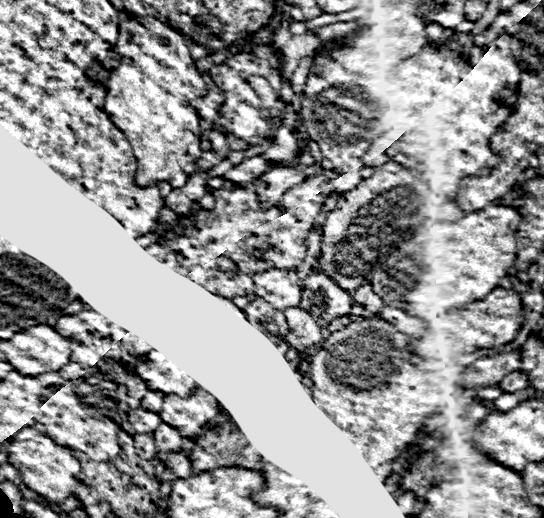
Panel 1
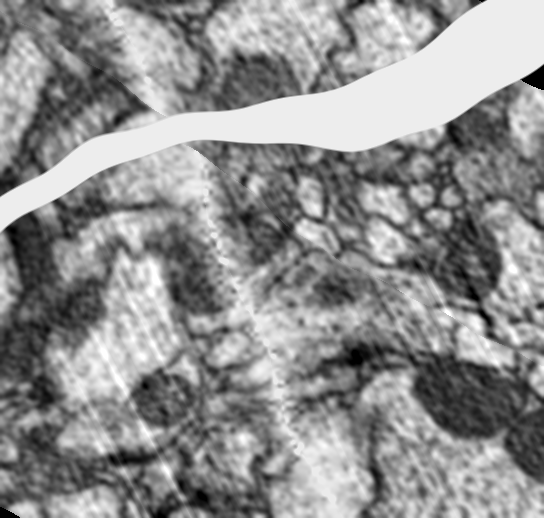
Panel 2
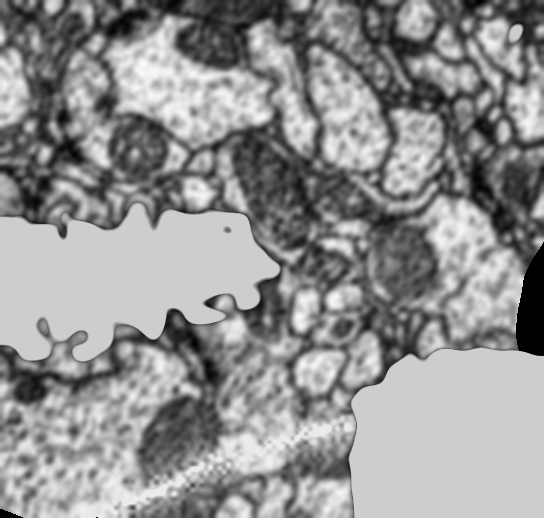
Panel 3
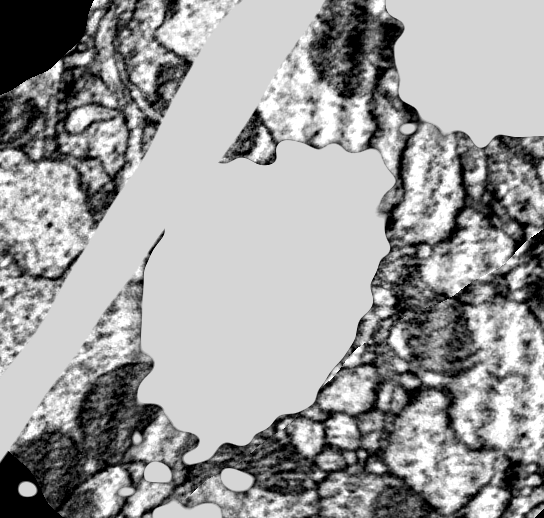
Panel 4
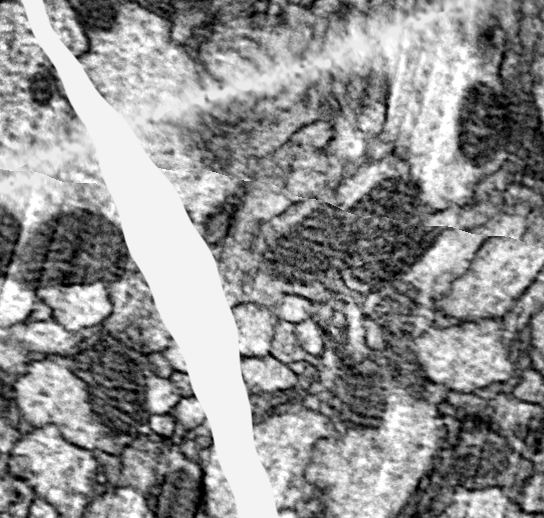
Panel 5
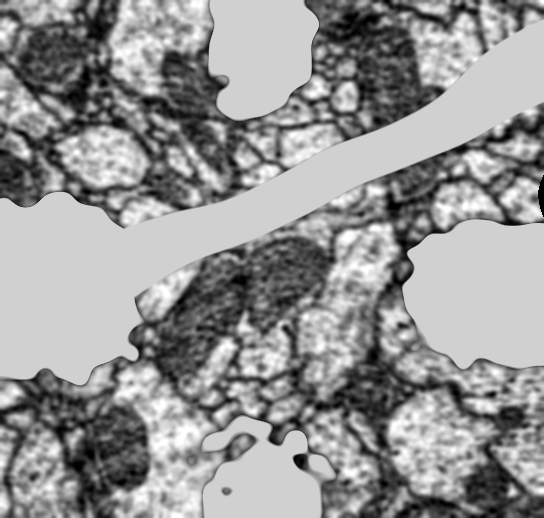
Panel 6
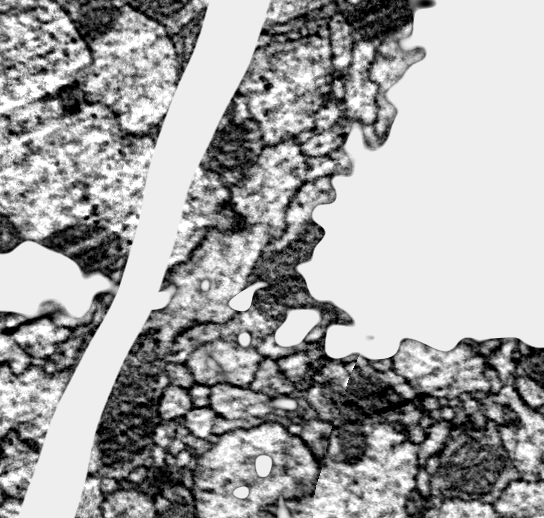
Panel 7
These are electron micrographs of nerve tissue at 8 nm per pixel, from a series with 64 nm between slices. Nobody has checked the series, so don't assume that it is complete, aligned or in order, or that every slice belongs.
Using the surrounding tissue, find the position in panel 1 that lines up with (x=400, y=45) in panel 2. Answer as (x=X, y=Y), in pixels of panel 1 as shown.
(x=197, y=513)

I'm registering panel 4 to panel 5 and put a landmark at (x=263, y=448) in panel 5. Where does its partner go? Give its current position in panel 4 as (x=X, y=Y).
(x=415, y=453)

